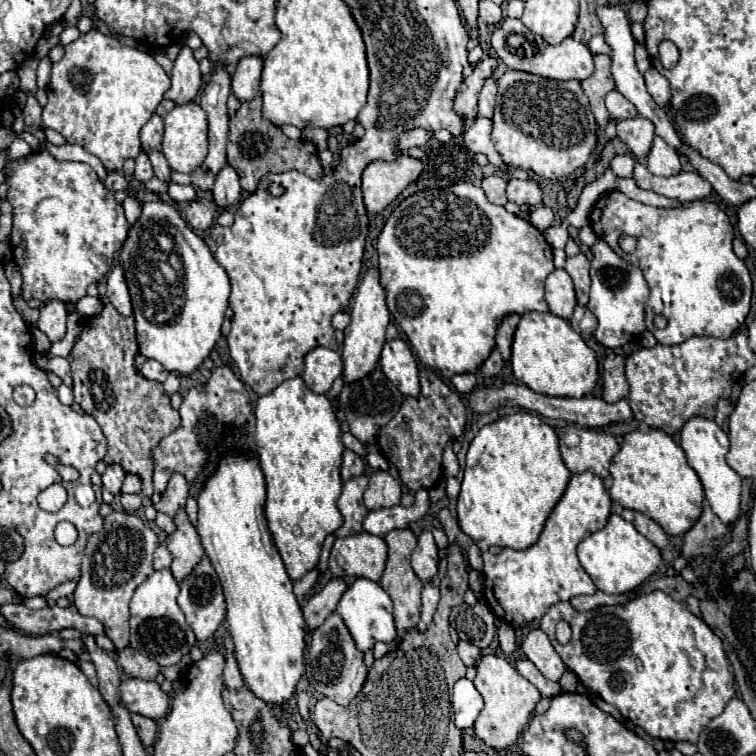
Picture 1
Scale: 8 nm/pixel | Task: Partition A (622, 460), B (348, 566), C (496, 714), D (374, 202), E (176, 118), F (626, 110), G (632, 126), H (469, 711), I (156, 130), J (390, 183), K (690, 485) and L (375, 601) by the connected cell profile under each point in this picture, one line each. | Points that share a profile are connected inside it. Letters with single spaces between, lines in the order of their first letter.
A K
B
C
D J
E
F
G
H
I
L

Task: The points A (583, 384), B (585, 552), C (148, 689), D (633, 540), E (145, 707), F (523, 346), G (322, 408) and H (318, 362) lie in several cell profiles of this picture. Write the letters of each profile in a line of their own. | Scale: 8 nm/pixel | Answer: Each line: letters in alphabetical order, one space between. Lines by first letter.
A F
B D
C E
G
H

